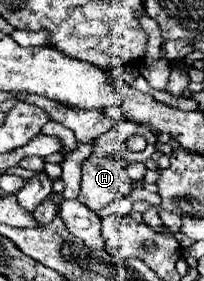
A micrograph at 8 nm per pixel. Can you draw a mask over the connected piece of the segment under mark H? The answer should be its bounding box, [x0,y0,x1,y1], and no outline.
[79,154,133,212]

